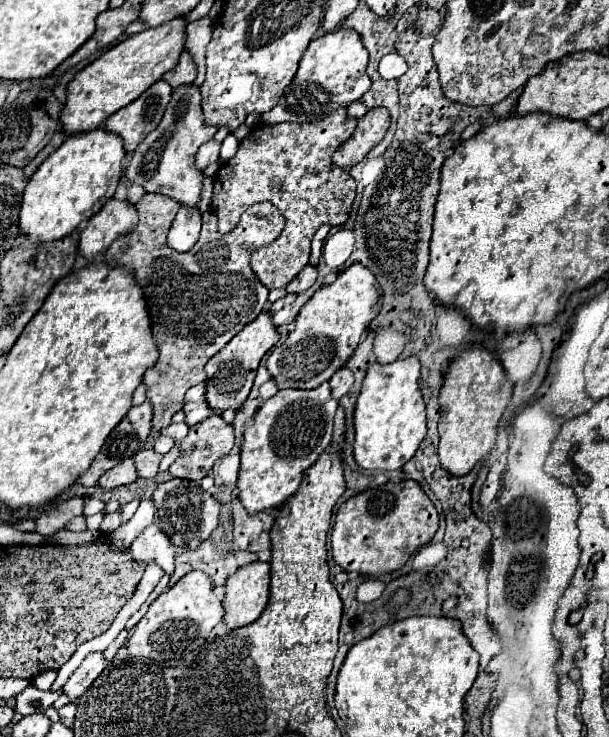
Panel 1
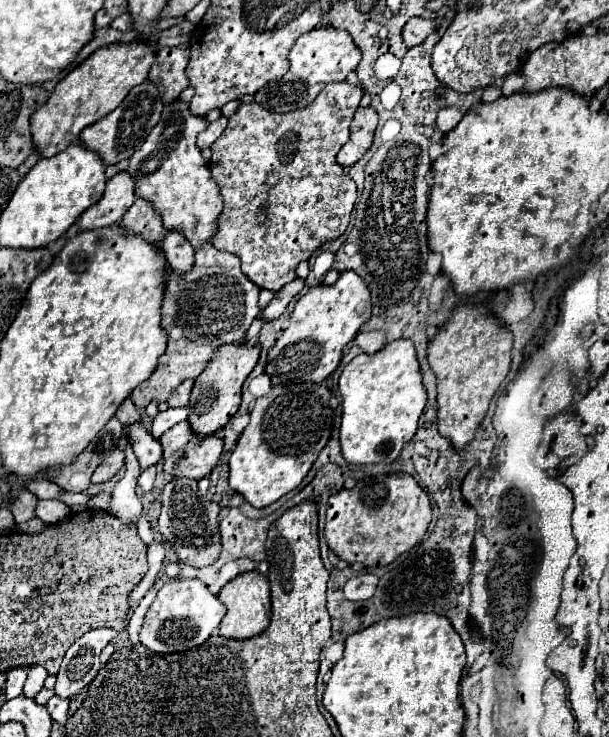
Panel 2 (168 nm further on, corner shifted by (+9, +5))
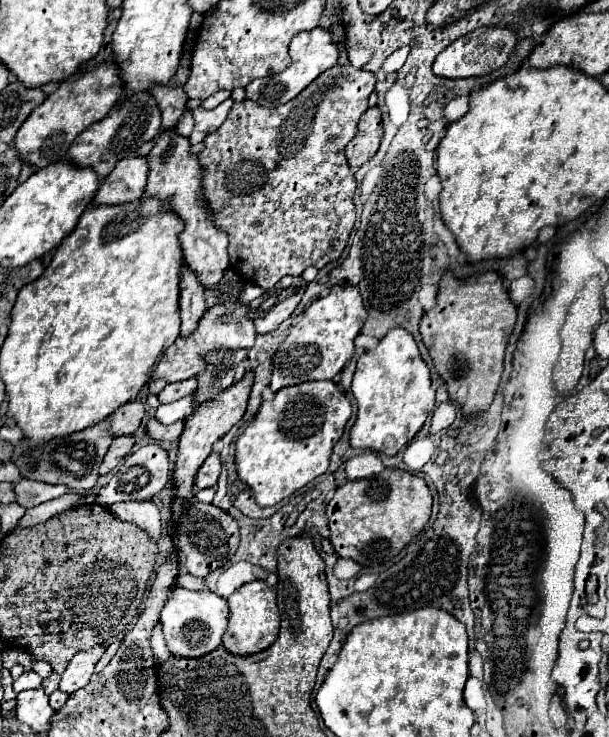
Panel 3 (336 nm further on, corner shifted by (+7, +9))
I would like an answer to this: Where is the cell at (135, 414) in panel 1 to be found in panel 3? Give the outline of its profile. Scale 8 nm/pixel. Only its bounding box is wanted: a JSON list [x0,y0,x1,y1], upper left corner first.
[96,444,170,506]

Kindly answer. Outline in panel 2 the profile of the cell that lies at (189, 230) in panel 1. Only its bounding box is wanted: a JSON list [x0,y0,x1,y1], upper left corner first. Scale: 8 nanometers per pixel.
[162,234,194,276]

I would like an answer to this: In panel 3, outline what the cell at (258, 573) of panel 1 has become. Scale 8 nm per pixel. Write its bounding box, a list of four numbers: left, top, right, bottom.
[222,580,280,654]

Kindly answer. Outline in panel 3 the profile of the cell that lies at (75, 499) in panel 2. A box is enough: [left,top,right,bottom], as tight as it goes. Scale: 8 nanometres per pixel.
[14,480,68,508]

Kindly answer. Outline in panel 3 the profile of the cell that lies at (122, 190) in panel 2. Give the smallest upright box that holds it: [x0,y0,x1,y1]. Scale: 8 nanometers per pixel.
[94,156,148,206]

